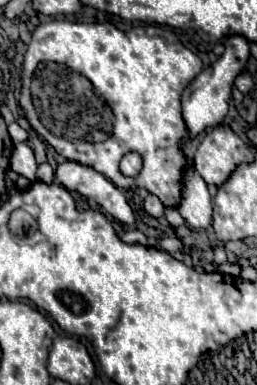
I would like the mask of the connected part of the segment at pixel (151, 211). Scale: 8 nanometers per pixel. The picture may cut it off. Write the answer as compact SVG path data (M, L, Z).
M148 195L144 199L144 211L150 215L150 217L162 217L164 215L164 205L162 201L156 197L156 195Z

